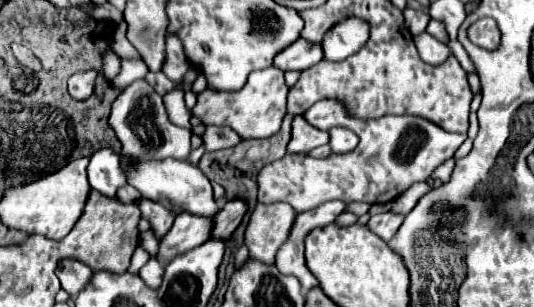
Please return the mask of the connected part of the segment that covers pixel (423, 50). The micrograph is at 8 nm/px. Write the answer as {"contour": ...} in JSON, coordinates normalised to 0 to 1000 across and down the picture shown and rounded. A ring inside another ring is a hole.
{"contour":[[[787,107],[775,121],[775,140],[783,153],[788,192],[805,212],[822,212],[835,199],[843,179],[843,160],[831,140],[816,134],[805,107]]]}

